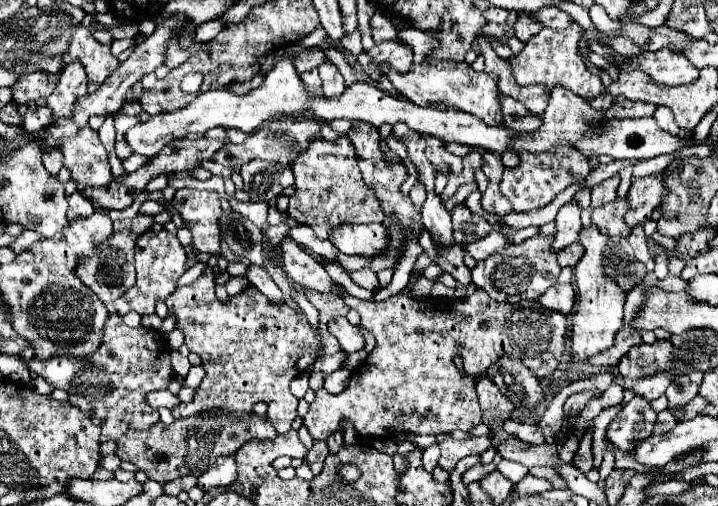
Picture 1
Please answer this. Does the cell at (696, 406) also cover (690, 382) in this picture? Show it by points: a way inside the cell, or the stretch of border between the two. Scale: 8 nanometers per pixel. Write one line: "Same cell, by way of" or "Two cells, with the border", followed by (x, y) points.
Two cells, with the border (671, 411), (671, 409), (676, 409), (677, 407), (682, 407), (683, 405), (689, 404), (698, 395)

